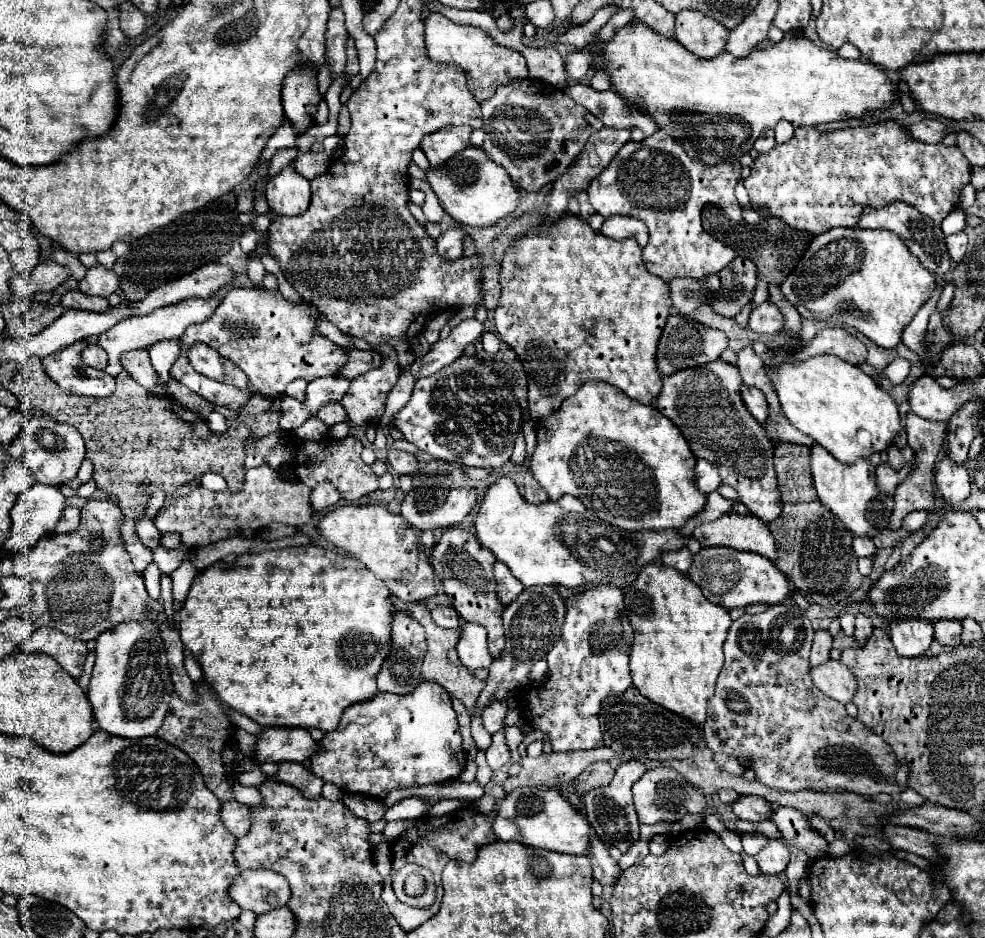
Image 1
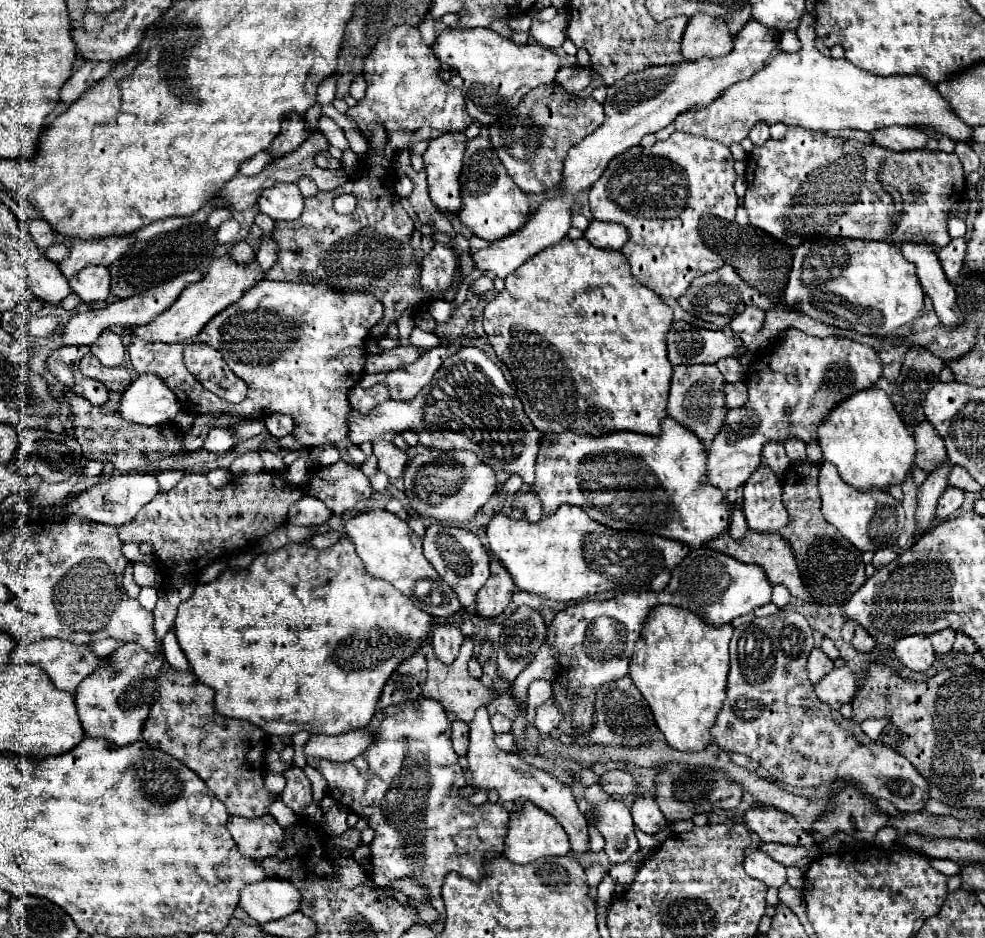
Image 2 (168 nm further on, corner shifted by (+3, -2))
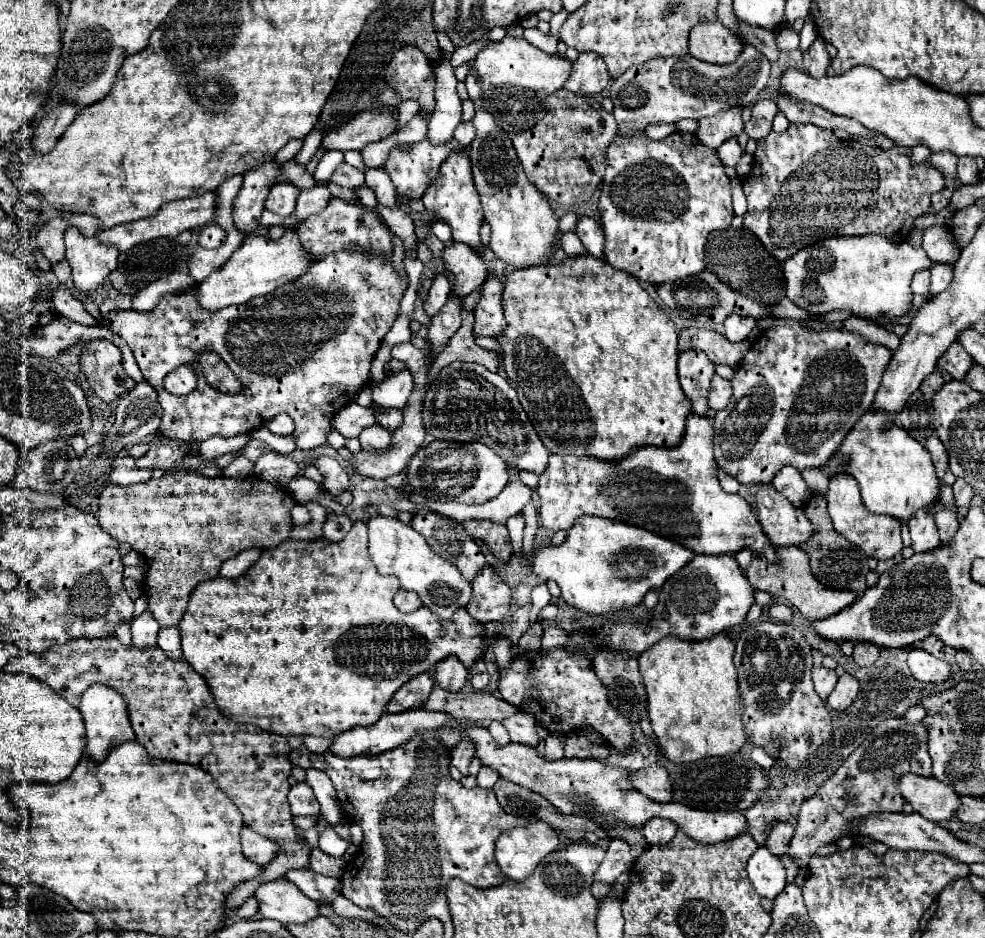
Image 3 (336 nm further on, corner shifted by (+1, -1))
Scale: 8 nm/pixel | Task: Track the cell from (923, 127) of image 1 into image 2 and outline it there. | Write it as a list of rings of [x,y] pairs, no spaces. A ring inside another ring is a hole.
[[[888,126],[872,132],[872,142],[896,152],[904,152],[924,148],[928,136],[922,130],[914,130],[912,126]]]

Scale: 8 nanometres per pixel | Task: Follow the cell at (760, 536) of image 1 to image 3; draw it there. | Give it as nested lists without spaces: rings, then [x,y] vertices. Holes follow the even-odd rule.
[[[778,547],[776,555],[778,555],[780,565],[770,565],[768,561],[764,561],[760,557],[754,557],[752,565],[750,565],[748,573],[746,573],[746,579],[750,581],[750,585],[754,589],[766,591],[772,597],[782,597],[788,603],[792,603],[792,607],[796,607],[802,613],[804,619],[808,619],[808,621],[826,619],[826,617],[836,615],[842,609],[850,607],[860,597],[858,593],[834,591],[834,589],[828,589],[828,587],[820,585],[820,581],[816,581],[816,577],[812,575],[808,555],[800,547]]]

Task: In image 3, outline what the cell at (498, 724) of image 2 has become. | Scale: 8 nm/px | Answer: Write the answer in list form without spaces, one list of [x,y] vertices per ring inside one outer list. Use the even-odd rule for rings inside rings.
[[[518,711],[516,715],[512,715],[510,719],[504,721],[504,727],[506,727],[512,743],[522,743],[522,745],[538,747],[540,737],[536,733],[536,721],[530,717],[530,713]]]

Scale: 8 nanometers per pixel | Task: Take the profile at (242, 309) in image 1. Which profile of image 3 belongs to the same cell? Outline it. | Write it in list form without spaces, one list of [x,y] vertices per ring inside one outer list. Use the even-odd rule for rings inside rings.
[[[350,245],[348,249],[344,249],[344,251],[338,251],[338,253],[330,253],[330,255],[326,255],[324,259],[318,259],[316,263],[312,263],[310,265],[310,269],[304,273],[304,275],[300,275],[298,279],[294,279],[294,281],[290,281],[288,285],[282,285],[280,289],[276,289],[274,293],[268,293],[266,297],[256,297],[256,299],[252,299],[252,301],[248,301],[248,305],[234,305],[232,309],[228,307],[228,309],[222,309],[220,313],[204,313],[204,309],[200,309],[200,305],[196,305],[196,295],[192,295],[196,289],[188,289],[188,295],[184,293],[176,293],[176,297],[164,297],[164,301],[160,301],[160,305],[156,305],[156,309],[152,309],[152,313],[136,313],[134,309],[132,311],[118,311],[118,313],[110,313],[110,315],[106,315],[106,317],[102,317],[100,319],[100,323],[102,325],[106,325],[110,331],[114,331],[116,335],[120,335],[128,345],[130,345],[130,349],[134,351],[134,357],[136,357],[136,363],[138,363],[138,367],[140,367],[140,371],[144,373],[144,377],[146,377],[146,381],[156,389],[156,393],[158,393],[158,397],[160,397],[160,405],[162,405],[162,421],[160,421],[160,429],[158,429],[158,433],[160,435],[164,435],[164,437],[170,437],[170,439],[176,439],[176,441],[186,441],[186,443],[190,443],[190,441],[204,441],[204,439],[208,439],[208,437],[214,437],[214,435],[220,435],[220,437],[236,437],[236,433],[250,433],[250,431],[254,431],[254,429],[258,429],[258,427],[262,427],[266,421],[270,421],[272,419],[272,415],[278,415],[280,411],[282,413],[288,413],[292,419],[294,419],[294,423],[296,423],[296,431],[294,431],[294,437],[296,437],[296,445],[298,445],[298,449],[316,449],[318,445],[322,445],[322,443],[326,443],[326,433],[328,433],[328,429],[332,427],[332,417],[334,417],[334,413],[344,405],[344,401],[354,401],[356,399],[356,395],[360,393],[360,389],[364,389],[368,383],[370,383],[370,363],[372,363],[372,359],[374,359],[374,355],[376,355],[376,351],[380,349],[380,343],[382,343],[382,339],[386,337],[386,333],[390,331],[390,327],[394,325],[394,321],[396,321],[396,317],[400,315],[400,301],[402,301],[402,297],[404,297],[404,293],[406,293],[406,289],[408,289],[408,275],[406,273],[400,273],[400,271],[396,271],[394,269],[394,265],[392,263],[386,263],[380,255],[370,255],[370,253],[364,253],[364,249],[360,249],[358,245]],[[202,351],[214,351],[214,353],[218,353],[220,357],[222,357],[222,361],[232,369],[232,373],[238,377],[238,381],[242,383],[242,389],[238,391],[238,393],[220,393],[218,389],[214,389],[212,385],[208,385],[208,381],[204,379],[204,375],[200,373],[200,369],[196,369],[198,367],[198,357],[200,357],[200,353]],[[178,365],[192,365],[194,369],[196,369],[196,373],[198,373],[198,387],[192,391],[192,393],[188,393],[188,395],[182,395],[182,397],[178,397],[178,395],[172,395],[172,393],[168,393],[164,387],[162,387],[162,379],[170,373],[170,371],[174,371]]]

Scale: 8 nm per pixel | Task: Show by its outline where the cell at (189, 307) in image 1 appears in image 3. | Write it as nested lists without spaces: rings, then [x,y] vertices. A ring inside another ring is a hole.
[[[288,229],[276,241],[270,237],[248,235],[248,237],[244,237],[242,245],[234,251],[234,255],[230,257],[230,261],[224,267],[214,271],[208,279],[204,279],[198,285],[198,301],[208,313],[220,311],[230,305],[246,303],[252,297],[272,293],[276,287],[294,281],[296,277],[300,277],[302,273],[308,271],[312,261],[316,261],[316,259],[310,257],[306,249],[302,249],[300,239],[296,237],[294,229]]]

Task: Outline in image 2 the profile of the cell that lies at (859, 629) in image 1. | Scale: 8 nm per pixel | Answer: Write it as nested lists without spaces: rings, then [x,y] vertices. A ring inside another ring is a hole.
[[[858,626],[854,640],[852,640],[852,646],[860,652],[870,652],[874,648],[874,638],[866,630],[862,630],[862,626]]]

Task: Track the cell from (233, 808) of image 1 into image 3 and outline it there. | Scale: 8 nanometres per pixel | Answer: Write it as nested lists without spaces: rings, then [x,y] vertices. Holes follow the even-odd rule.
[[[250,827],[242,829],[242,853],[258,865],[266,865],[276,855],[278,845],[274,841],[268,841],[266,837],[258,835]]]

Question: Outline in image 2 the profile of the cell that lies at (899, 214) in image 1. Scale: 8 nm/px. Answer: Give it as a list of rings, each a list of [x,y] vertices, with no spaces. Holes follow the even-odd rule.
[[[912,240],[896,242],[900,252],[906,260],[916,266],[918,280],[924,292],[932,298],[934,310],[944,326],[958,326],[962,324],[962,314],[956,306],[956,292],[950,282],[946,282],[946,274],[942,274],[942,264],[938,262],[936,246],[934,244],[916,244]]]

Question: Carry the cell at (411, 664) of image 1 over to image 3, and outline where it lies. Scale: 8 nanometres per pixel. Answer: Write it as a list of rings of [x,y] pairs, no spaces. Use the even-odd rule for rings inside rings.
[[[420,673],[418,677],[410,679],[400,691],[394,693],[386,711],[388,713],[404,713],[408,709],[422,709],[432,687],[434,687],[432,673]]]

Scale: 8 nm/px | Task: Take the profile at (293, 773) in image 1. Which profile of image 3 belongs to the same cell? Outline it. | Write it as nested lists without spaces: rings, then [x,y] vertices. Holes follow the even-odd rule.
[[[296,783],[288,793],[288,801],[290,801],[294,815],[318,815],[320,813],[320,803],[316,801],[312,787],[308,783]]]

